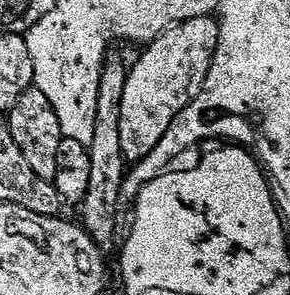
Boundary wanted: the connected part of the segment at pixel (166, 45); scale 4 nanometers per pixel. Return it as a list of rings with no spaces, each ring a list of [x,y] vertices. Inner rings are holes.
[[[203,16],[190,18],[186,22],[177,24],[175,28],[166,29],[162,35],[145,47],[148,49],[141,54],[140,61],[129,70],[128,77],[124,80],[124,89],[120,92],[120,117],[116,120],[116,136],[120,139],[119,155],[125,161],[145,160],[158,146],[158,142],[162,142],[174,118],[180,116],[180,111],[192,100],[198,86],[203,85],[212,65],[219,37],[219,23],[212,16]]]

